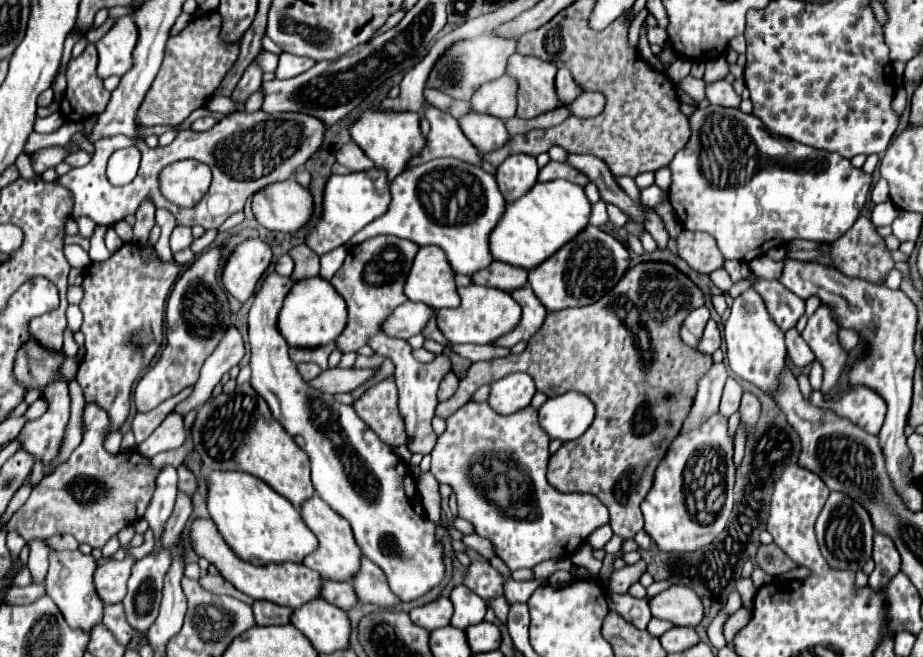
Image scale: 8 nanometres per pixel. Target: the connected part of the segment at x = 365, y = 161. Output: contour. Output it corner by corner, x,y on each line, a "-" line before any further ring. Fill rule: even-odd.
347,142
339,148
337,152
337,162
347,166
351,172
361,172
361,170
371,170
375,164
363,154
363,150
359,150
359,146
355,146
355,142

